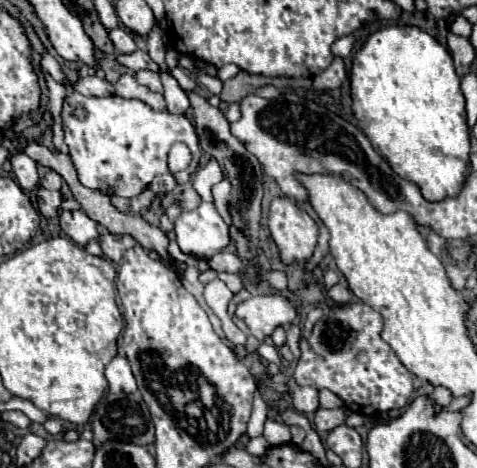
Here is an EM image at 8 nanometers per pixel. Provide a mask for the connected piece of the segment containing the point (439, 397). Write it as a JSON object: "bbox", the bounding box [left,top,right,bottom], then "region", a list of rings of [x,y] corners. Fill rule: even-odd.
{"bbox":[430,386,452,406],"region":[[[436,386],[430,396],[432,396],[436,402],[440,402],[442,406],[448,406],[448,404],[452,402],[452,392],[450,392],[448,388],[444,388],[444,386]]]}

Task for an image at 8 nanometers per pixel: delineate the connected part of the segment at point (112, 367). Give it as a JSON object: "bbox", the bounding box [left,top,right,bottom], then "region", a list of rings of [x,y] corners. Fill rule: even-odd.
{"bbox":[106,356,136,392],"region":[[[124,356],[112,358],[112,362],[106,366],[106,380],[110,384],[110,392],[134,392],[136,390],[136,380]]]}

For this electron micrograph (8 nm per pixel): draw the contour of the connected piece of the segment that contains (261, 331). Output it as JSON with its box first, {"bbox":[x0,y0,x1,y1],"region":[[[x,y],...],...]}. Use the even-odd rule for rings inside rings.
{"bbox":[236,296,294,340],"region":[[[252,296],[236,308],[236,316],[244,320],[250,328],[250,334],[256,340],[264,340],[272,334],[276,326],[286,326],[294,320],[294,306],[282,296]]]}

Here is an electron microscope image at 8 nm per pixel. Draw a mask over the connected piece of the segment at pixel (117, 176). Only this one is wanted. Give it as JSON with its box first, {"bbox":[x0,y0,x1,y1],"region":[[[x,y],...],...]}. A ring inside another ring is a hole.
{"bbox":[62,92,200,198],"region":[[[70,92],[62,108],[64,140],[70,148],[70,158],[78,172],[78,180],[96,192],[108,196],[136,198],[140,196],[150,182],[168,172],[168,150],[174,142],[184,142],[192,152],[192,162],[186,170],[174,174],[180,186],[188,184],[200,162],[200,144],[192,120],[186,114],[172,114],[168,110],[154,110],[142,100],[126,100],[120,96],[82,96]],[[80,104],[86,108],[86,120],[76,120],[72,108]]]}

